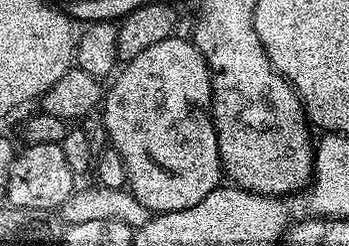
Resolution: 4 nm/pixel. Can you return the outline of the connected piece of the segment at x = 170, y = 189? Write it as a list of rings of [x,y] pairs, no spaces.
[[[173,34],[165,38],[162,42],[157,42],[155,46],[142,50],[138,58],[127,61],[115,73],[114,79],[107,85],[106,95],[102,101],[102,111],[104,114],[104,128],[108,132],[108,142],[111,147],[122,154],[122,162],[128,171],[127,191],[142,202],[142,206],[148,208],[149,213],[159,214],[161,212],[177,212],[178,210],[190,210],[190,206],[198,206],[206,194],[210,194],[222,184],[222,169],[220,167],[220,155],[218,154],[218,138],[214,130],[212,121],[212,72],[208,69],[208,63],[202,53],[196,49],[191,39],[180,37],[180,34]]]

